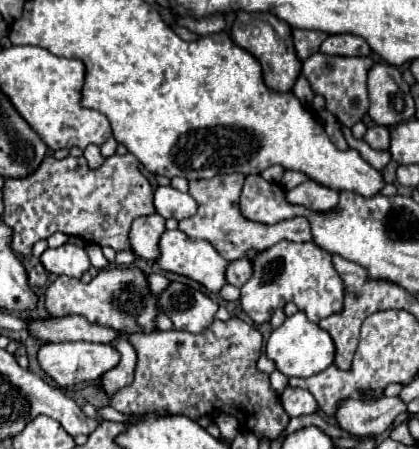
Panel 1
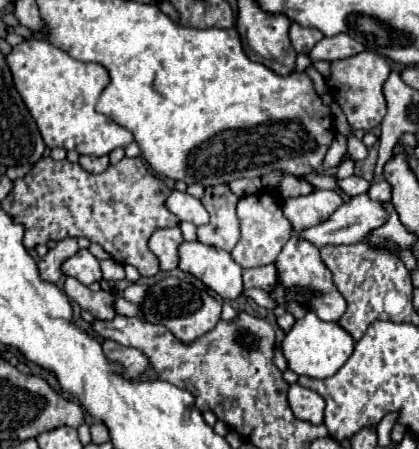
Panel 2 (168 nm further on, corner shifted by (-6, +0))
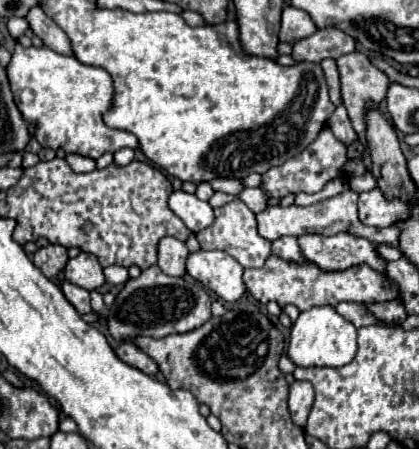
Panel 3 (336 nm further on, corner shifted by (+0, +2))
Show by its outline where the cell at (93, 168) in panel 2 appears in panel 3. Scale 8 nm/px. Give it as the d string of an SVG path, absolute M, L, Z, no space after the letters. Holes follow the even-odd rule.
M66 155L68 165L72 167L74 173L90 173L96 169L96 161L94 159L86 159L82 155Z

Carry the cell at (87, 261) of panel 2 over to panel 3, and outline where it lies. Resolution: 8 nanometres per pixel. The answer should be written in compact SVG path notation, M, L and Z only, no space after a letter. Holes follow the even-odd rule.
M80 253L78 257L70 259L66 263L64 277L66 277L66 281L70 281L82 289L88 289L88 291L98 289L104 283L102 267L100 267L98 259L90 253Z

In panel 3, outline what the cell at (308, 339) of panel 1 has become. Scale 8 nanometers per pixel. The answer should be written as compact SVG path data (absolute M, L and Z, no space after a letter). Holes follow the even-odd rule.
M312 307L302 311L290 329L286 355L298 367L342 367L356 355L356 327L334 311L334 307Z

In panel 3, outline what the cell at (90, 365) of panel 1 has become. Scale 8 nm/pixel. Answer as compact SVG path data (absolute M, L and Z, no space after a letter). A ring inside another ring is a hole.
M122 341L116 347L116 355L124 363L128 363L128 365L140 369L140 371L144 371L146 375L156 375L156 371L158 371L158 365L146 353L142 353L134 343L130 343L130 341Z

